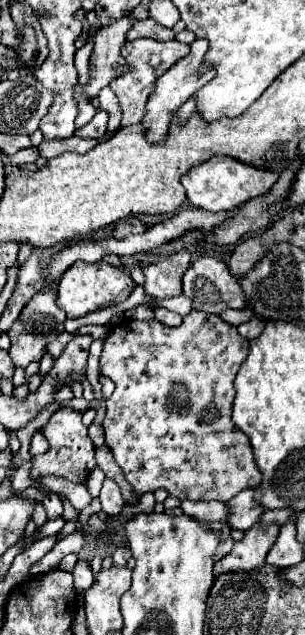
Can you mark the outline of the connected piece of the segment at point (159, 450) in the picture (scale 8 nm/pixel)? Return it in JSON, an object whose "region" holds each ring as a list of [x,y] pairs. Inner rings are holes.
{"region":[[[195,309],[183,317],[179,327],[167,327],[157,319],[125,319],[109,331],[101,353],[101,375],[115,383],[115,391],[107,399],[107,415],[103,419],[105,443],[133,487],[135,497],[165,489],[181,501],[227,503],[243,489],[261,483],[251,443],[231,421],[233,379],[239,365],[247,359],[247,345],[247,339],[241,341],[235,325],[225,323],[219,315]]]}

